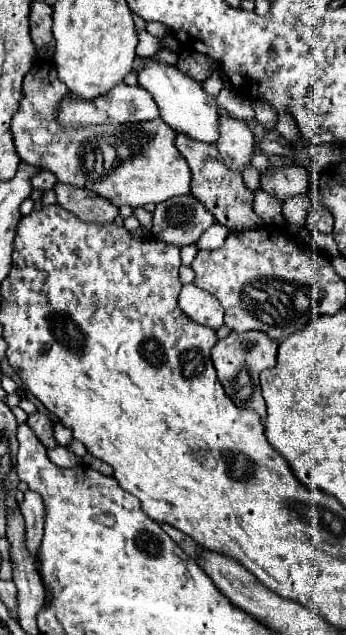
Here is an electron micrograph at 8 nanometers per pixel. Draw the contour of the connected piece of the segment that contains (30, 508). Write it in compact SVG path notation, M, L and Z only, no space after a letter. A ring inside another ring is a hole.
M25 491L25 499L19 505L21 513L25 517L25 529L27 529L27 549L37 555L41 537L43 537L43 517L45 517L45 505L41 495L35 491Z

